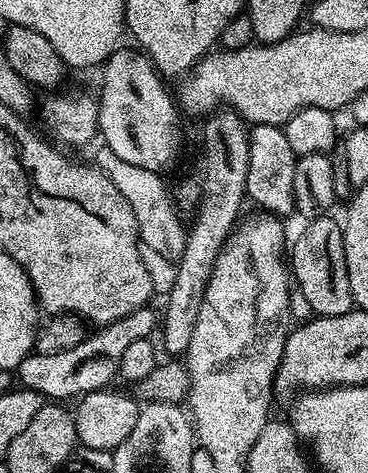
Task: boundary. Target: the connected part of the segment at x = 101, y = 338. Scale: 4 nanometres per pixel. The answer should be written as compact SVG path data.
M149 305L136 308L128 316L116 320L112 324L95 329L87 333L86 339L76 348L67 348L65 352L39 354L31 352L20 365L16 367L16 378L27 390L34 390L46 400L77 400L84 394L91 394L97 390L105 390L116 378L116 371L120 364L120 356L134 341L141 338L150 338L153 330L160 326L160 314L157 310L150 310Z

